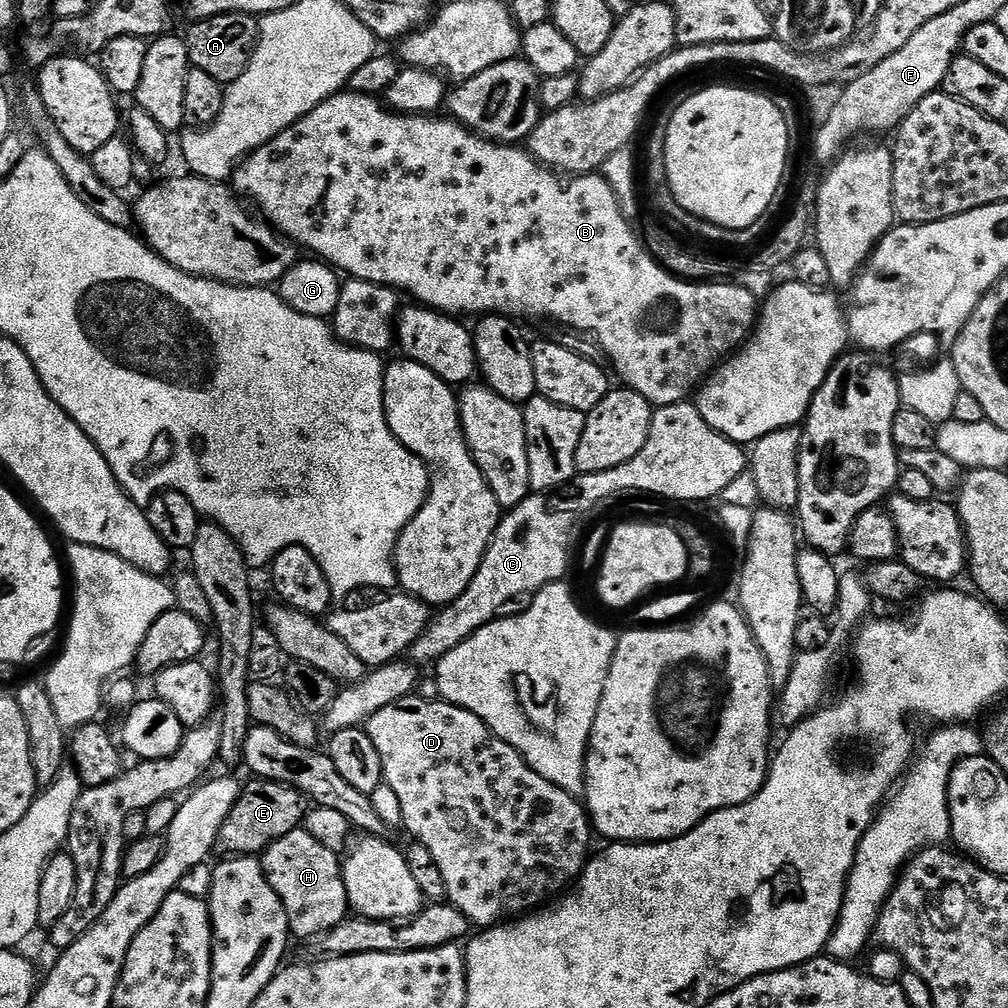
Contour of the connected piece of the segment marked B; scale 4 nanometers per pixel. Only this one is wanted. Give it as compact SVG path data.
M341 90L332 96L329 100L324 100L318 106L314 106L314 110L310 110L305 114L301 120L293 122L289 128L286 128L279 132L279 134L273 137L272 140L268 140L260 148L253 149L242 160L240 160L238 167L233 171L230 177L230 184L233 189L241 197L253 200L260 209L258 209L259 215L263 217L267 223L271 224L281 236L287 238L291 243L299 246L301 249L309 248L309 253L315 254L319 259L329 263L333 268L339 270L345 277L353 280L365 280L366 282L374 282L375 284L385 284L387 288L395 288L397 293L405 294L409 292L413 301L419 302L421 305L435 308L437 312L446 312L449 316L457 318L463 317L463 312L480 312L479 314L495 314L497 316L506 316L509 318L520 318L516 316L541 316L544 320L553 320L554 323L560 324L556 326L563 326L568 330L575 330L581 334L587 334L595 340L597 346L599 346L604 352L605 357L610 361L612 360L611 371L621 376L623 387L633 388L638 394L642 394L642 398L646 398L656 408L665 408L671 404L685 403L697 391L698 385L727 357L729 354L737 351L747 341L748 337L752 335L752 330L756 326L758 319L758 299L750 290L746 289L739 282L733 282L733 284L724 284L728 282L689 282L682 280L678 276L673 276L671 272L667 272L661 264L656 261L652 255L649 254L648 249L644 247L641 237L632 233L632 228L628 225L628 220L624 217L622 207L622 201L616 196L614 189L607 183L603 175L600 174L576 174L571 177L572 180L565 186L559 175L553 169L544 167L531 156L531 154L520 146L513 146L510 144L502 144L495 140L488 140L485 136L480 136L477 132L471 132L469 128L465 128L463 124L456 123L451 118L445 118L440 114L421 114L418 116L409 116L407 114L401 114L399 112L393 112L389 110L377 97L375 96L363 96L357 92L349 92L347 90Z

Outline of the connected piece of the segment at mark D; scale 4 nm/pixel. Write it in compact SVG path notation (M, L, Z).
M419 694L403 696L397 704L388 704L368 717L366 731L370 742L374 742L374 750L378 750L378 758L382 762L383 783L388 784L390 790L394 790L398 803L402 806L402 828L412 835L411 839L415 843L430 850L430 858L434 858L442 874L447 903L453 904L459 912L466 914L469 925L492 926L505 918L519 917L525 910L539 909L545 902L563 893L584 871L584 865L590 859L588 847L591 846L592 840L594 841L594 829L588 819L585 805L577 797L566 794L566 790L554 786L554 782L546 782L546 778L535 772L518 754L518 750L514 750L514 746L502 742L502 738L493 736L492 731L482 722L482 718L478 718L470 710L439 698L423 700Z

